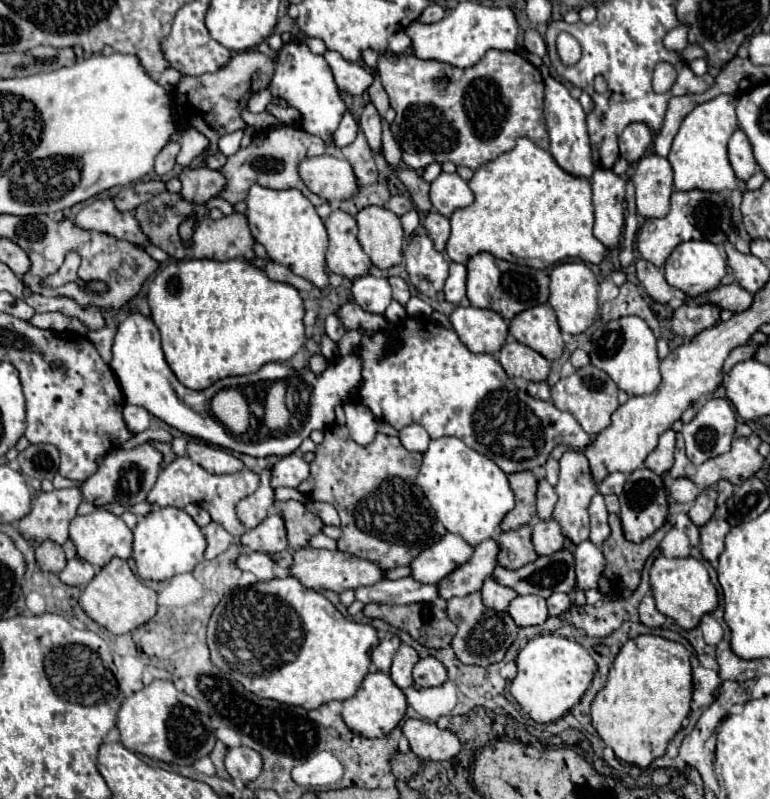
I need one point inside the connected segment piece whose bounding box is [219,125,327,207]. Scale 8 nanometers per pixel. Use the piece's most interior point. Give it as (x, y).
(271, 160)

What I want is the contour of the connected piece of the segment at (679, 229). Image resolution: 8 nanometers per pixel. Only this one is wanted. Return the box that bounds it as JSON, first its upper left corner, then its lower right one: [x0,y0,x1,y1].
[637,191,737,267]

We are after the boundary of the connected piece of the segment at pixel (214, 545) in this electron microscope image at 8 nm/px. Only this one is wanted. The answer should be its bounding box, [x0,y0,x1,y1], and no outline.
[205,521,235,559]

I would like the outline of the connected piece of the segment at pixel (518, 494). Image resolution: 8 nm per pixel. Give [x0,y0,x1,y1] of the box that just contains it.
[501,471,537,531]

